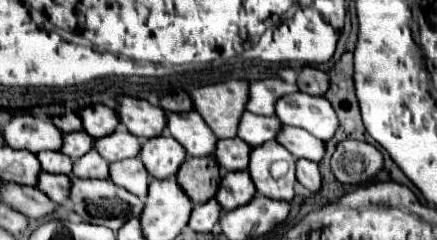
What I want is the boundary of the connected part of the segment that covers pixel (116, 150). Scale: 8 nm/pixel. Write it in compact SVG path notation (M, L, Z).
M121 124L113 134L107 134L105 138L95 138L93 142L93 150L97 150L101 158L105 158L107 162L133 158L139 154L139 146L141 146L141 140L131 132L127 132L127 128Z

